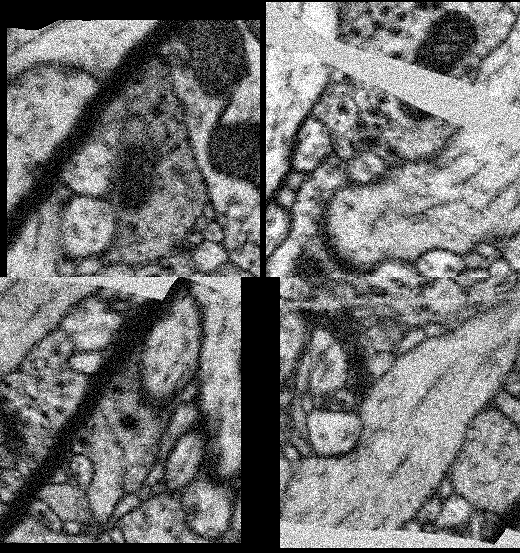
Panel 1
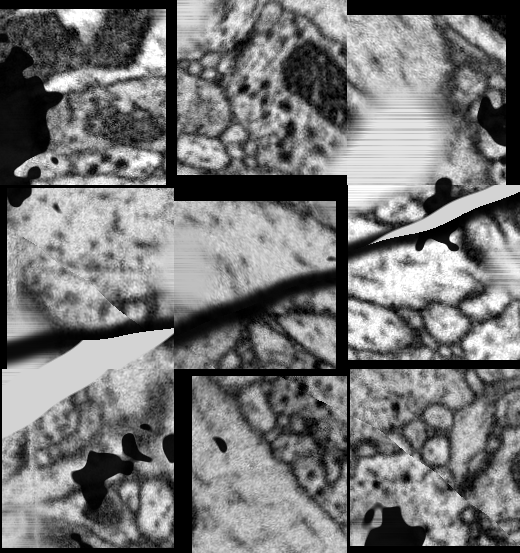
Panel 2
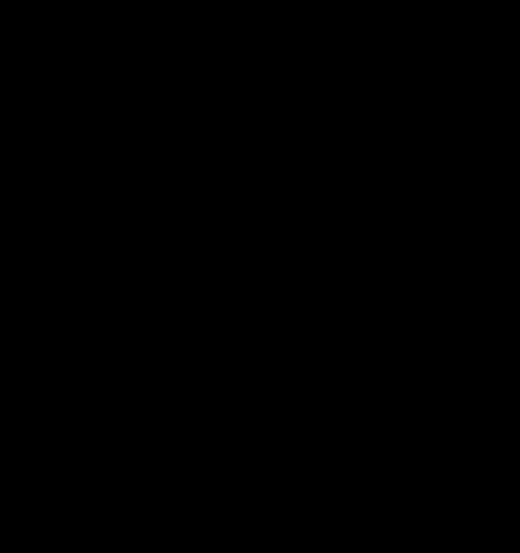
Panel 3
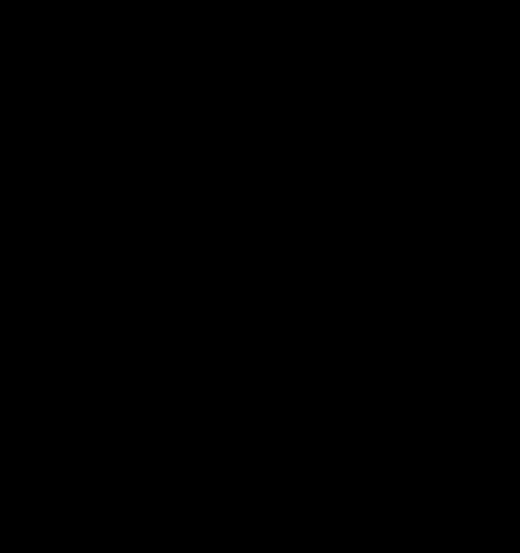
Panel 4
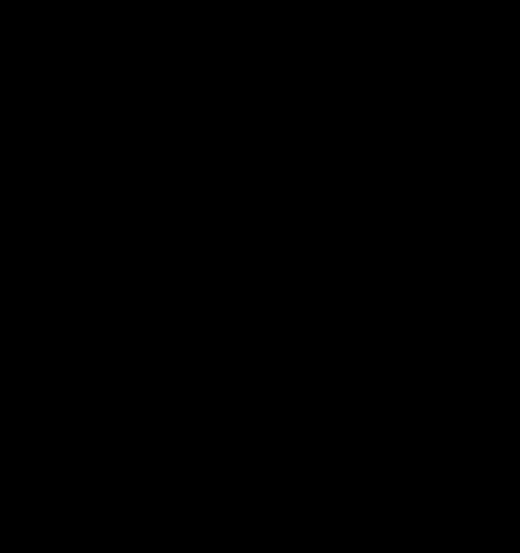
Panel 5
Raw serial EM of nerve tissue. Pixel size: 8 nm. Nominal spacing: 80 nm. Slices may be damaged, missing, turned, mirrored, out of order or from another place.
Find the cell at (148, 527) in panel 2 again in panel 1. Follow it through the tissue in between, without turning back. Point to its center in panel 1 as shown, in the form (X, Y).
(332, 435)

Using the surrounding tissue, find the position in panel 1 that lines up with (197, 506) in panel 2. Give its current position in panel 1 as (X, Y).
(359, 464)

